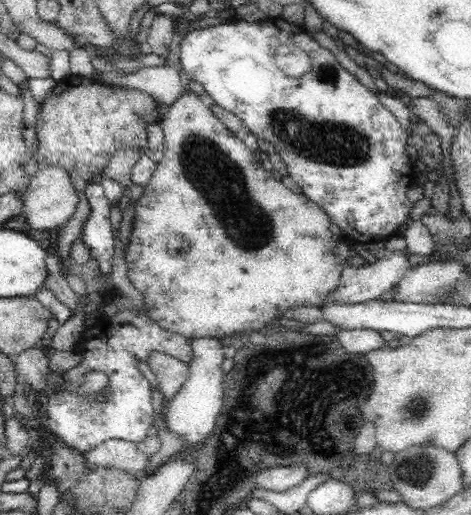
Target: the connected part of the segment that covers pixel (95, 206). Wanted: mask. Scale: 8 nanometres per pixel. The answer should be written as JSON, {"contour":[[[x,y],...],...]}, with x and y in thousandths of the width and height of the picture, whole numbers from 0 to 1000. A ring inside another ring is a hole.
{"contour":[[[212,355],[189,359],[183,379],[193,416],[178,431],[170,466],[191,482],[195,503],[206,505],[219,540],[229,542],[238,524],[236,501],[244,489],[244,458],[234,433],[236,396]]]}

